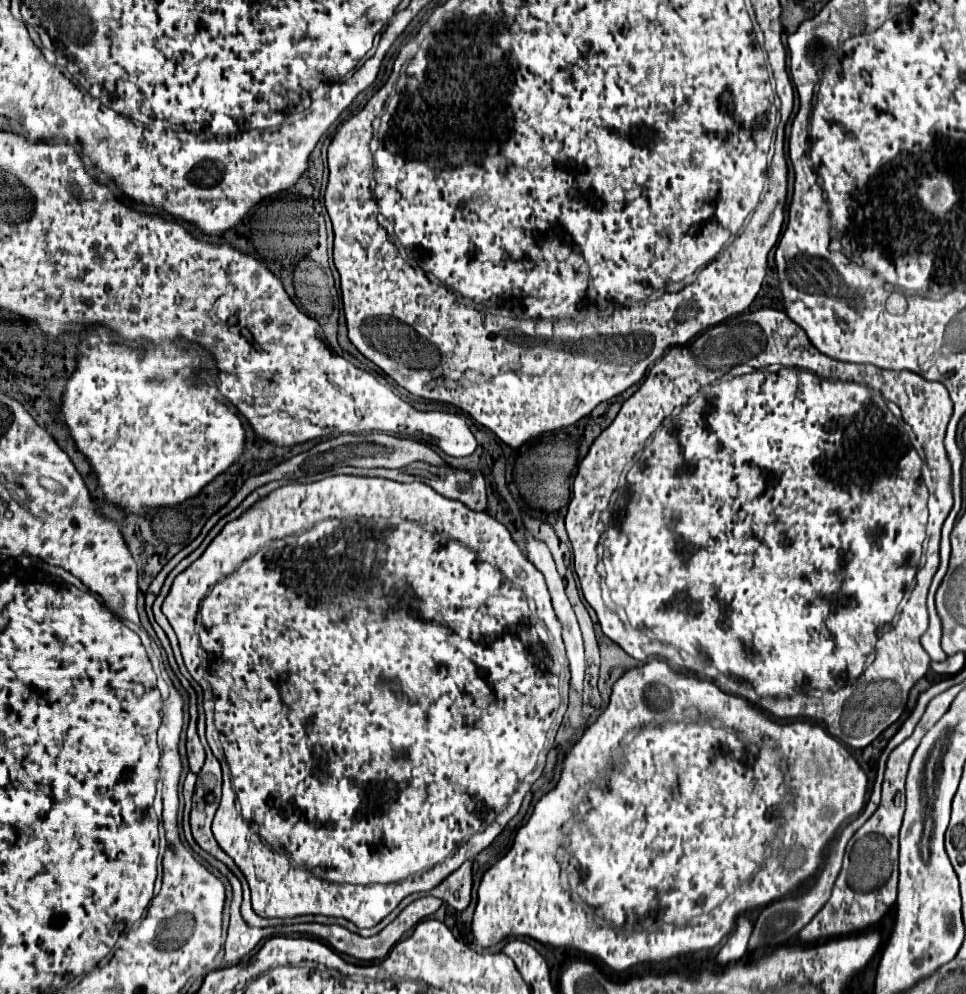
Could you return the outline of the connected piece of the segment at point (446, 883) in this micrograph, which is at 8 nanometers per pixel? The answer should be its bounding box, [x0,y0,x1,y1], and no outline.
[428,861,472,911]

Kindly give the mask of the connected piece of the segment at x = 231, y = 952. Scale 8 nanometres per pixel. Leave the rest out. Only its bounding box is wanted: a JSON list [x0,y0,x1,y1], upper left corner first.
[210,859,268,965]

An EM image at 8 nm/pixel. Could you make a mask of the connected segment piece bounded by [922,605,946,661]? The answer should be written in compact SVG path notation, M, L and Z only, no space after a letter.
M930 605L930 607L932 607L932 613L930 613L930 627L928 627L928 631L922 635L922 647L926 649L926 653L930 655L932 661L944 661L944 659L946 659L946 653L944 653L942 647L940 647L942 623L940 623L938 613L934 611L934 605Z

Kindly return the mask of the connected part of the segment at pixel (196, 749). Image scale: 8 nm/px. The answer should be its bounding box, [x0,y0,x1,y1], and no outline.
[186,729,204,773]

